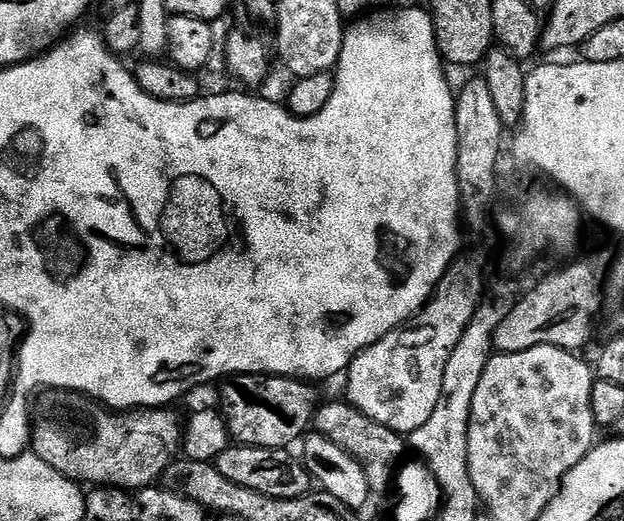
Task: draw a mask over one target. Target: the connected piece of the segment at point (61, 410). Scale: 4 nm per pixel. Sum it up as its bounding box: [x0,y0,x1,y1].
[32,389,184,493]

